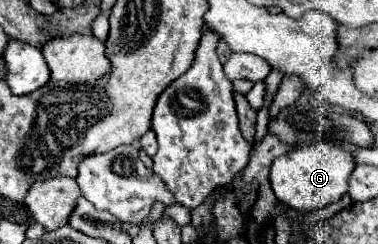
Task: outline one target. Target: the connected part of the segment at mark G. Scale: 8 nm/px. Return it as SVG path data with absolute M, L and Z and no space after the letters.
M314 144L308 148L296 148L290 154L278 156L270 168L270 184L280 202L290 208L316 212L332 202L338 202L348 192L348 178L356 162L348 150L334 144Z

